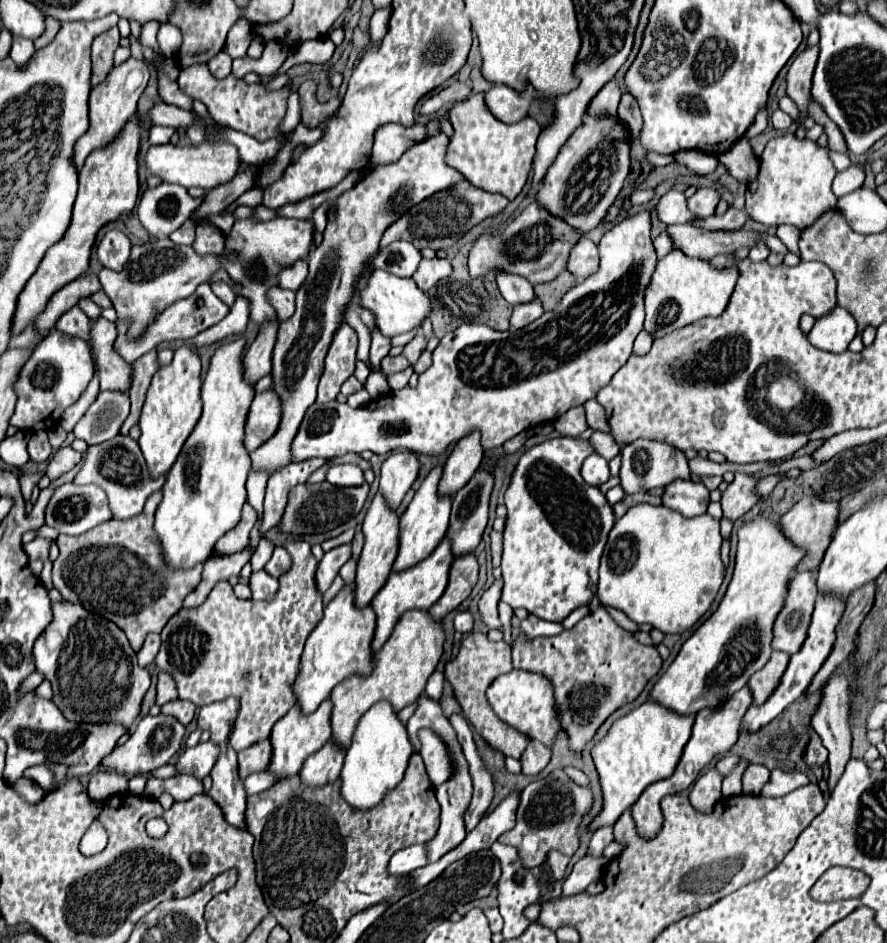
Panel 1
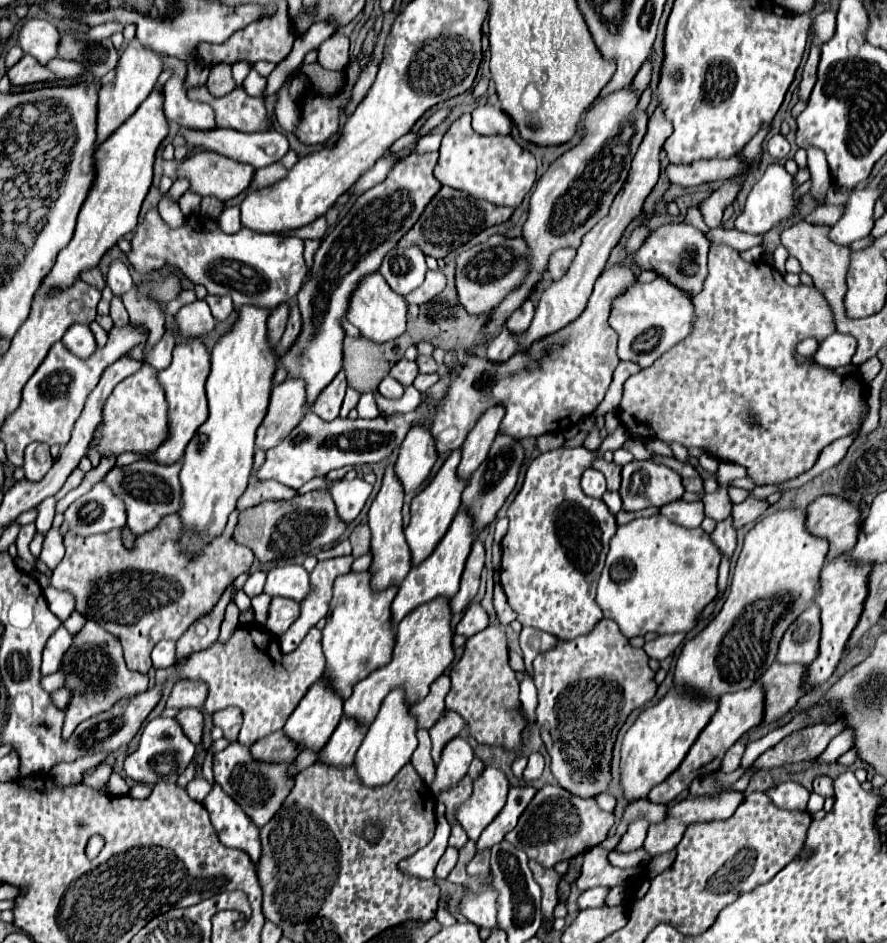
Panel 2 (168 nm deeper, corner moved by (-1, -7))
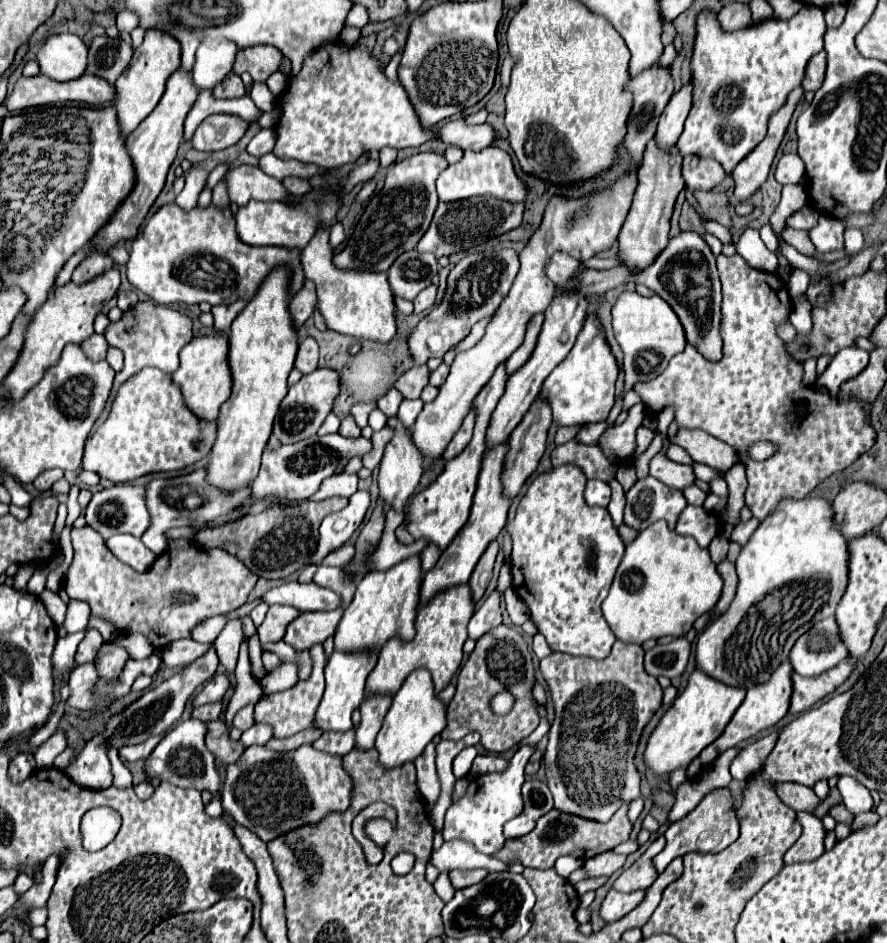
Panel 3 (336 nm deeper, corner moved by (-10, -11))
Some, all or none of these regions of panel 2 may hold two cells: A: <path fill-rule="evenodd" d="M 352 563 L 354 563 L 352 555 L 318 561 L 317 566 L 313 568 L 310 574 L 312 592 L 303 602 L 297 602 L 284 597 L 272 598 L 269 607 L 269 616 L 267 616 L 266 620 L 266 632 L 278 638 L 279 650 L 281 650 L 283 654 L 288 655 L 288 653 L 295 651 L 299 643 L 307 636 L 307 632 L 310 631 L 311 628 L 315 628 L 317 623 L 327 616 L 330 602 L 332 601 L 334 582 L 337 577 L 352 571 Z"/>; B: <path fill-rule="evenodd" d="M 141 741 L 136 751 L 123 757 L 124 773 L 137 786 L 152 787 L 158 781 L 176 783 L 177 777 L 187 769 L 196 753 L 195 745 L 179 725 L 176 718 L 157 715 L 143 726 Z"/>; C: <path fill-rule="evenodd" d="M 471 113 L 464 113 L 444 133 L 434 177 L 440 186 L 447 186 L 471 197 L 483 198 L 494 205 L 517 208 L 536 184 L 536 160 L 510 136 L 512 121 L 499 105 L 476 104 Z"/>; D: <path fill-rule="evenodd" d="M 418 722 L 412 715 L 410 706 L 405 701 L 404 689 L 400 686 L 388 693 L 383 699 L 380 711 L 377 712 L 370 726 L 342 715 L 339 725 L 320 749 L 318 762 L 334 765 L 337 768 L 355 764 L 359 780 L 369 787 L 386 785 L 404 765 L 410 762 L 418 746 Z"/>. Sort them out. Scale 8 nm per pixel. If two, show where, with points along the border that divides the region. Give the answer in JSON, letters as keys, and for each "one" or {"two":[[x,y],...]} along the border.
{"A":{"two":[[300,602],[298,616],[277,637]]},"B":"one","C":{"two":[[470,113],[470,126],[480,135],[509,135]]},"D":{"two":[[368,726],[354,754],[354,763]]}}

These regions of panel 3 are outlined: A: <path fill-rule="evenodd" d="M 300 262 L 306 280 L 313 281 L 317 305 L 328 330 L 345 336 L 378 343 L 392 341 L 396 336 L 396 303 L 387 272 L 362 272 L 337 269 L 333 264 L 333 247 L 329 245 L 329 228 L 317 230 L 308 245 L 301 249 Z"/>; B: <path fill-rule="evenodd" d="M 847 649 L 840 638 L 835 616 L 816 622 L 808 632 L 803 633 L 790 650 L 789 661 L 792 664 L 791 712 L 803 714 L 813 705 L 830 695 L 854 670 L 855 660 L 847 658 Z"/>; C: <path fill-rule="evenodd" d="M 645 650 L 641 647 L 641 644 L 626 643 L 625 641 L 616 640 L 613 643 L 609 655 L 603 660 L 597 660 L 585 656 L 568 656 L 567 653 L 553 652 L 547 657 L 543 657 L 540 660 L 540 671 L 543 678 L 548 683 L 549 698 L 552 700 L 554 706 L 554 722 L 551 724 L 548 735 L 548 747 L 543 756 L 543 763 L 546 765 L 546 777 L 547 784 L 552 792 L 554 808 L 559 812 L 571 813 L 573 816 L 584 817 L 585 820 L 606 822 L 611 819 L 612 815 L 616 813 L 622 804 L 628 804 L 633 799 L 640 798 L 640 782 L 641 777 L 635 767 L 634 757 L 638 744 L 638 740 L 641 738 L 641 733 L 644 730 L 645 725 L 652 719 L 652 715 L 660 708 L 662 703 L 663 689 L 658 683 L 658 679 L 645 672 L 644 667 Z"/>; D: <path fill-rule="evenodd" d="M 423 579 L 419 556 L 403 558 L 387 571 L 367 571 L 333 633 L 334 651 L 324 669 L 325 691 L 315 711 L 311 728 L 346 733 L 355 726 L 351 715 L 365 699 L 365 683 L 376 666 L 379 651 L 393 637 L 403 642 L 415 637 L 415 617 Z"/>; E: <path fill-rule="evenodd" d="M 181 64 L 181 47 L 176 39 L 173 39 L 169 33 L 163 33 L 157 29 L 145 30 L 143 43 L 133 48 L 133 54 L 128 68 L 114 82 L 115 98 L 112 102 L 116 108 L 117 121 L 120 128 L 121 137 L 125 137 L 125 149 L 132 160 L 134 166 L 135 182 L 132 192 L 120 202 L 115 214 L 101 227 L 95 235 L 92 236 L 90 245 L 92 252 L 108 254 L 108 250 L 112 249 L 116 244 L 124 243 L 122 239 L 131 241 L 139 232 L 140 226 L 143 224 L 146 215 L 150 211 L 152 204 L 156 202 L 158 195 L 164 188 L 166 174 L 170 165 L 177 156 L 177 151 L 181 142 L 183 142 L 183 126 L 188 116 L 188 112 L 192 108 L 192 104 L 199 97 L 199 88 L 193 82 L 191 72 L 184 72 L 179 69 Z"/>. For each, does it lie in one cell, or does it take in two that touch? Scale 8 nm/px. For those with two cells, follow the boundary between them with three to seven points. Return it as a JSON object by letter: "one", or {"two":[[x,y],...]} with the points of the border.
{"A":"one","B":{"two":[[846,658],[814,676],[804,676],[793,672]]},"C":"one","D":{"two":[[334,651],[370,651],[375,655]]},"E":{"two":[[178,69],[167,79],[163,92],[154,108],[125,137]]}}

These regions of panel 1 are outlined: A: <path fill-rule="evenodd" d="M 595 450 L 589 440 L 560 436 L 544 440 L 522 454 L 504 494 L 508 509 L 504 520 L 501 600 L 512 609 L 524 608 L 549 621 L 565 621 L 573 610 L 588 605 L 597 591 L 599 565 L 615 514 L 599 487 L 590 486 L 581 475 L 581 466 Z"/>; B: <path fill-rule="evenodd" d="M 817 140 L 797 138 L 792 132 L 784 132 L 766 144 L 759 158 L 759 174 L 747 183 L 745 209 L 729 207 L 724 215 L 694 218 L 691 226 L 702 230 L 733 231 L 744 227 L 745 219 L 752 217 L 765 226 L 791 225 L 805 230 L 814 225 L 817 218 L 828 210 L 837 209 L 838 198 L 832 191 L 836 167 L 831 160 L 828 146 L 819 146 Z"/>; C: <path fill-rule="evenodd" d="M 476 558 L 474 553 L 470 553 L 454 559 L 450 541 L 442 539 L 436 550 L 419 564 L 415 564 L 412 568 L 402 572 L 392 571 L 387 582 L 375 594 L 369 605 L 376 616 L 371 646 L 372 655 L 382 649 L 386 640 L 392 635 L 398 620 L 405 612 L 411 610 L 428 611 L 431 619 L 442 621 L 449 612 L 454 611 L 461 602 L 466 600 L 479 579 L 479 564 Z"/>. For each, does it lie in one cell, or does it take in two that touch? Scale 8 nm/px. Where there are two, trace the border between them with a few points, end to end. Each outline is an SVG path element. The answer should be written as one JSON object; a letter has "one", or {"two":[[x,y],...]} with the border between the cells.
{"A":"one","B":"one","C":{"two":[[455,559],[450,564],[445,589],[427,610]]}}

